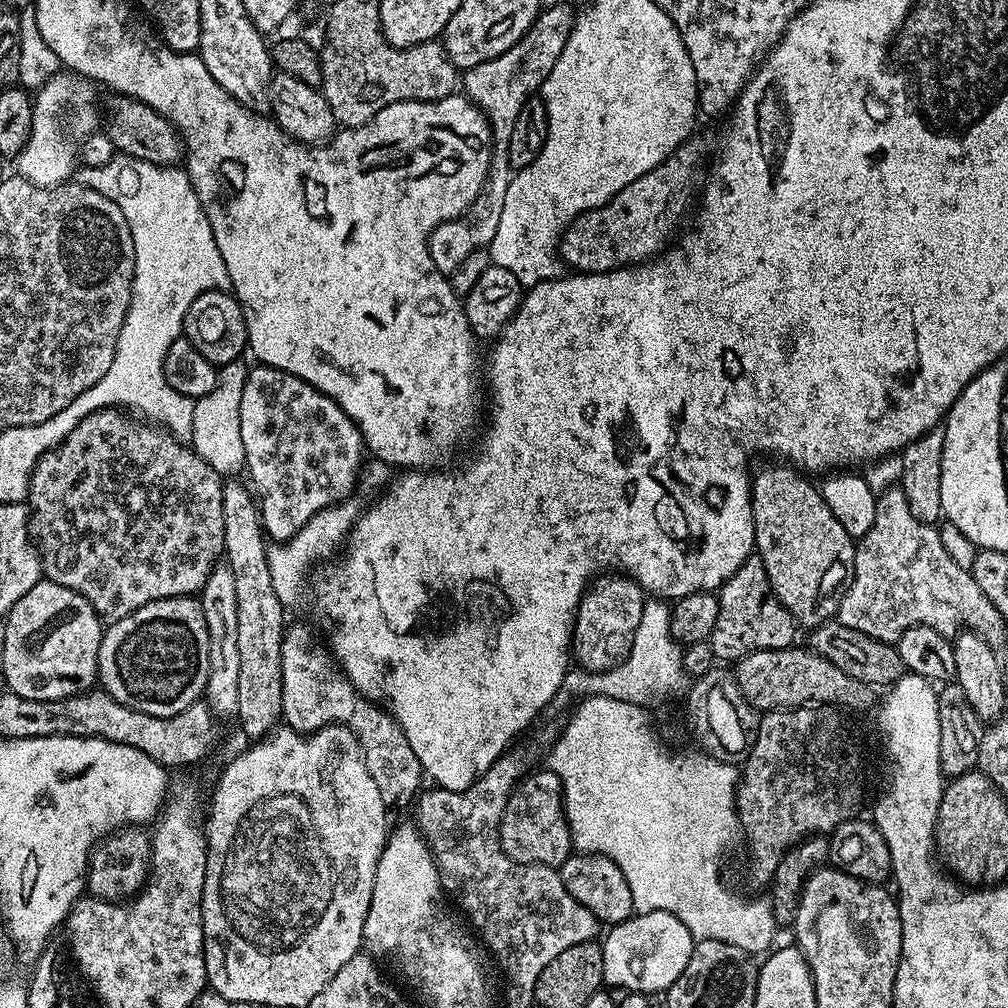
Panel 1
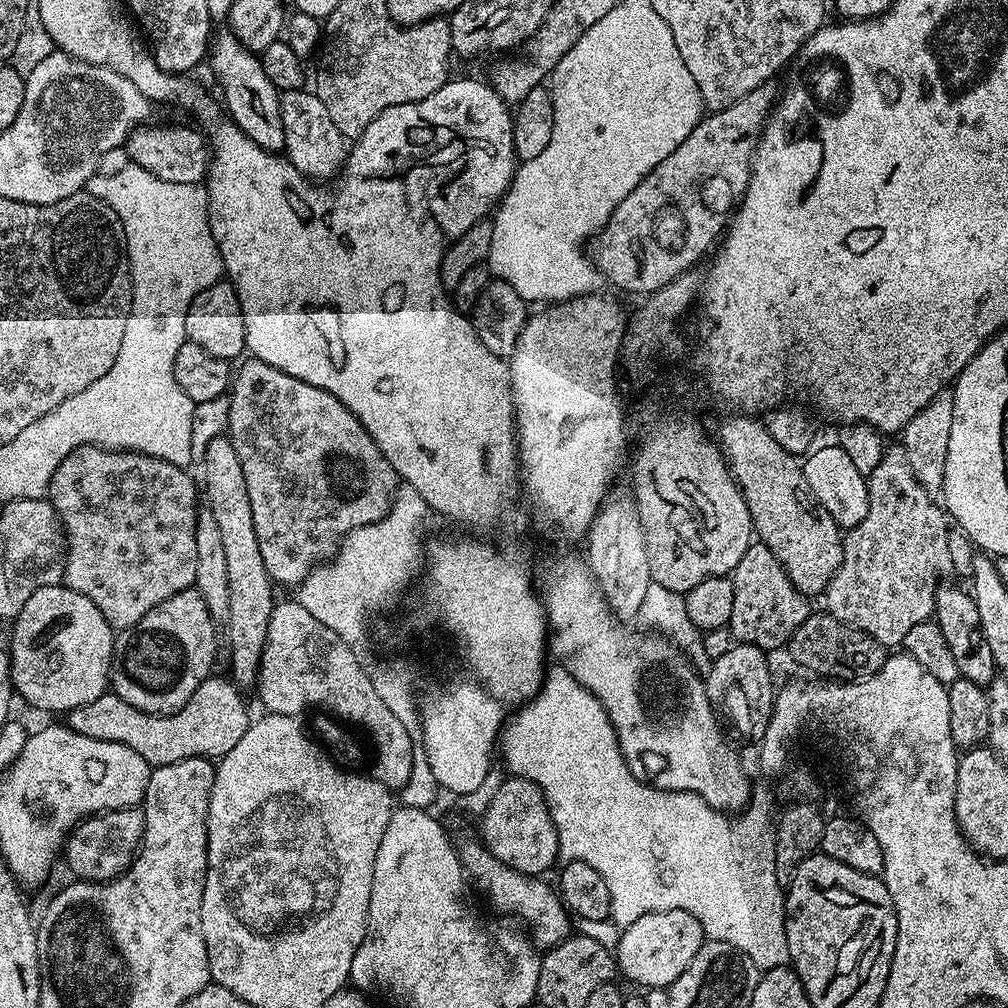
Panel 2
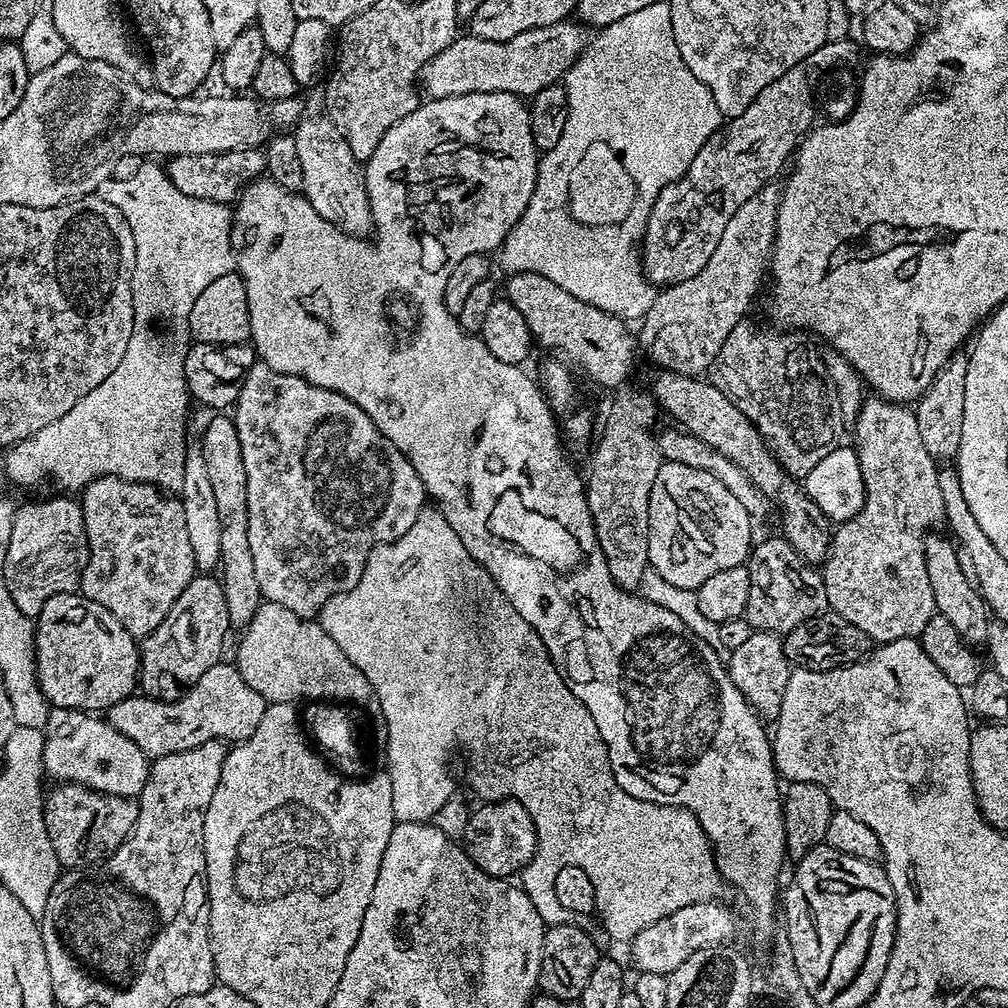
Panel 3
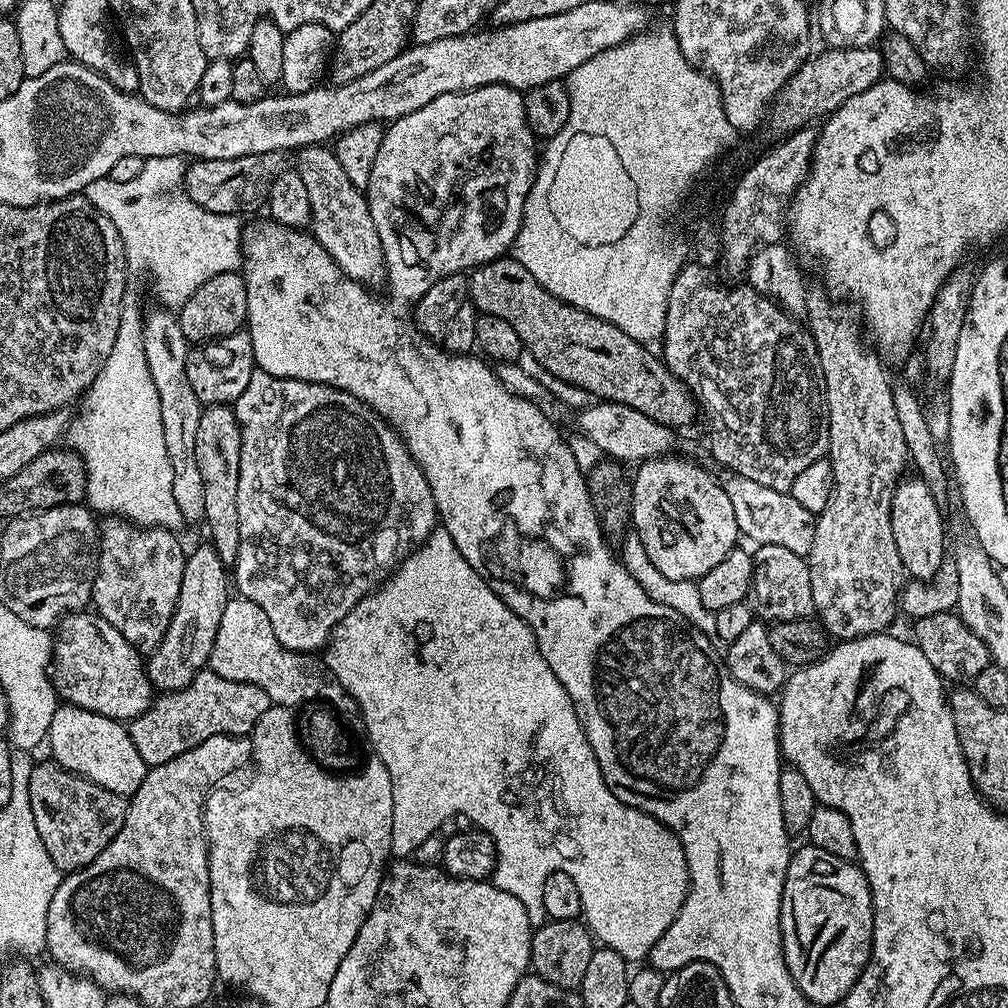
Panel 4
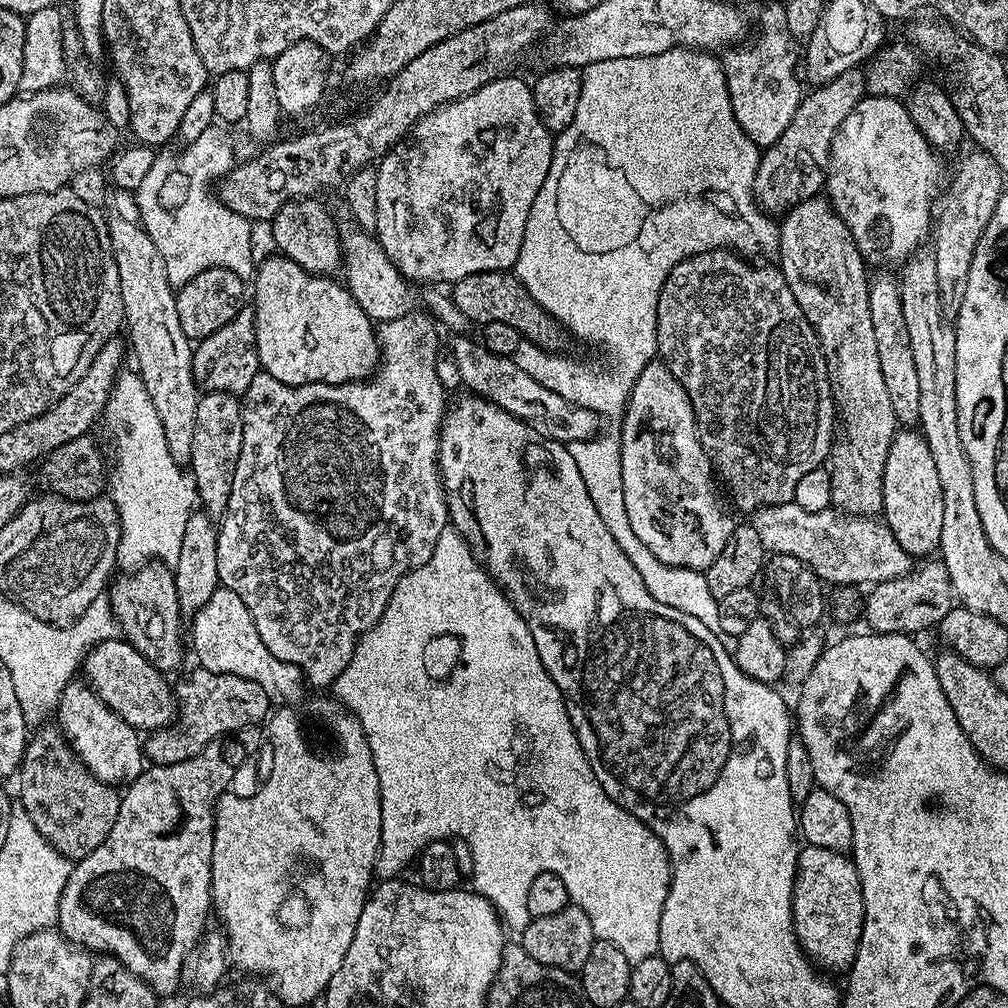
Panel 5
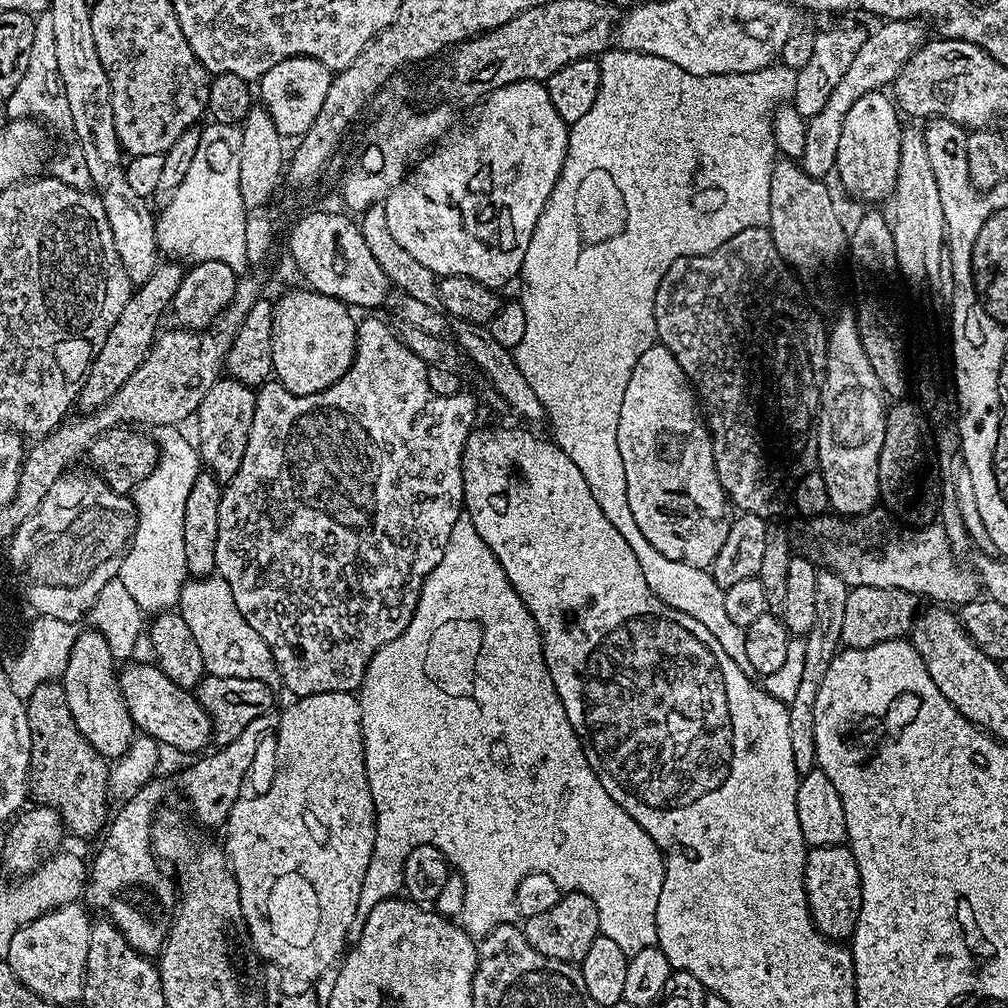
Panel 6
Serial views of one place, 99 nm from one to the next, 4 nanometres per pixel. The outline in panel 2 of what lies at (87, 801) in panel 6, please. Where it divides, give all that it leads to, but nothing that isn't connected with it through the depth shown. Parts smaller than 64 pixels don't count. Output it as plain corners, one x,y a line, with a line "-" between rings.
113,808
107,812
97,812
87,820
81,820
71,832
62,849
63,859
68,859
68,868
76,880
103,882
114,880
132,865
140,840
144,836
144,809

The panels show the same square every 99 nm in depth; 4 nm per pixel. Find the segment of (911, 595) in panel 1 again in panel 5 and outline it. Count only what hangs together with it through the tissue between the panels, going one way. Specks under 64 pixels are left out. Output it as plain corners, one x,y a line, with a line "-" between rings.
811,196
808,200
799,200
796,204
791,205
783,213
780,225
780,254
778,257
778,267
780,273
786,278
786,282
792,288
794,302
802,306
802,314
816,329
816,337
820,340
820,345
826,358
828,367
828,380
832,383
832,395
836,411
838,413
838,439
833,443
830,453
830,471
832,474
832,504
839,511
845,514
876,514
883,509
882,502
882,478
886,470
886,454
890,450
892,440
898,431
894,406
890,406
890,393
886,391
886,381
882,378
882,365
878,363
878,342
874,342
874,324
870,322
870,302
868,301
868,286
870,283
869,269
866,267
864,253
858,250
858,246
852,240
852,232
842,222
840,215
834,211
832,205
827,199
820,196

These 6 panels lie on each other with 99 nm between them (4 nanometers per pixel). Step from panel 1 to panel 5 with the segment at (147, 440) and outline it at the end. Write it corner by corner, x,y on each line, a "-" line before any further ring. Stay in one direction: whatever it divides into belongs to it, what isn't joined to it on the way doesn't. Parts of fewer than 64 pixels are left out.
153,562
144,564
141,568
135,570
125,571
120,575
117,575
111,581
106,593
112,604
113,614
116,616
123,639
132,644
134,650
138,650
138,654
142,654
142,658
146,658
146,662
153,664
159,672
172,674
172,671
184,660
184,648
186,652
185,637
184,640
180,637
182,613
178,602
178,590
176,589
176,578
173,569
167,564

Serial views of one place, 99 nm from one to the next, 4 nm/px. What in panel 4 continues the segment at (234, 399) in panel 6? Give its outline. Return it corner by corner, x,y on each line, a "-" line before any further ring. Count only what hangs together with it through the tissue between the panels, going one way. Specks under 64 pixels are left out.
210,404
198,418
198,438
194,438
194,454
198,454
198,470
202,470
202,482
206,492
206,510
203,523
212,531
210,543
222,558
225,566
236,562
238,552
238,470
240,469
240,427
236,413
227,404

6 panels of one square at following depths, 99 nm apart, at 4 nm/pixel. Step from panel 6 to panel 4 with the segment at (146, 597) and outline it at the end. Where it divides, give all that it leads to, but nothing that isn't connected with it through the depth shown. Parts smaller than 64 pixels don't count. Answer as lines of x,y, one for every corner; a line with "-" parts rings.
132,298
124,301
114,350
110,350
110,358
106,358
102,370
98,370
80,406
80,412
78,408
68,427
66,440
86,466
87,507
93,513
119,516
129,524
139,524
141,528
179,529
178,526
181,527
185,521
178,510
178,502
174,502
174,470
170,470
170,454
166,454
158,390
154,390
154,378
150,378
150,366
146,366
142,312
136,309

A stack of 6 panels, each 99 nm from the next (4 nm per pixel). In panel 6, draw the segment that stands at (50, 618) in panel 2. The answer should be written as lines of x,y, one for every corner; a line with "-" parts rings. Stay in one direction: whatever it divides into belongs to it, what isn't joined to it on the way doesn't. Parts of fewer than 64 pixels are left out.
125,663
119,669
118,679
120,681
120,693
124,696
132,723
143,735
152,736
165,749
168,747
177,748
180,752
196,752
192,754
203,753
209,747
207,744
211,745
213,743
212,720
206,714
206,710
196,701
195,695
189,689
174,686
174,682
170,682
170,678
166,678
164,671
155,663

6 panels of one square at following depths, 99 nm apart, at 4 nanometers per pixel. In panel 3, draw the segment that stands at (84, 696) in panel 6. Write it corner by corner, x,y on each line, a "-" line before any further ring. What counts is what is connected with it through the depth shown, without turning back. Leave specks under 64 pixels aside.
52,708
47,723
42,729
44,746
42,749
42,768
53,776
56,782
75,782
92,789
93,792
104,792
108,796
139,797
142,786
148,777
149,757
145,756
130,738
126,738
118,730
114,730
99,715
80,711
79,708

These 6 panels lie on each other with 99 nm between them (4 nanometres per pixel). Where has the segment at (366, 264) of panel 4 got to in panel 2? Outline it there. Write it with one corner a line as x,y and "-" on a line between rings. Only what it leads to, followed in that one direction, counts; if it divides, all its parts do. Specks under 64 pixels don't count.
315,91
286,92
280,98
280,113
284,127
284,152
300,175
313,182
328,182
343,169
346,159
346,137
334,126
326,106

